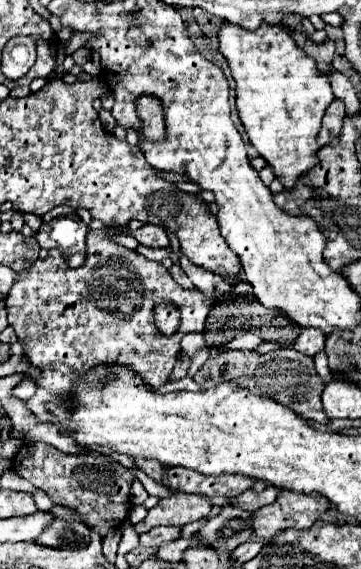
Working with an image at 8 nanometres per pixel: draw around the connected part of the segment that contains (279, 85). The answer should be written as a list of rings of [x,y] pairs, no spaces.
[[[229,20],[219,26],[219,50],[227,58],[231,74],[237,84],[237,112],[255,150],[271,164],[285,188],[291,188],[297,176],[305,174],[317,164],[315,152],[319,150],[317,134],[325,108],[331,104],[333,90],[325,74],[319,72],[317,62],[307,56],[293,40],[293,30],[285,24],[261,24],[257,30],[243,30]]]

